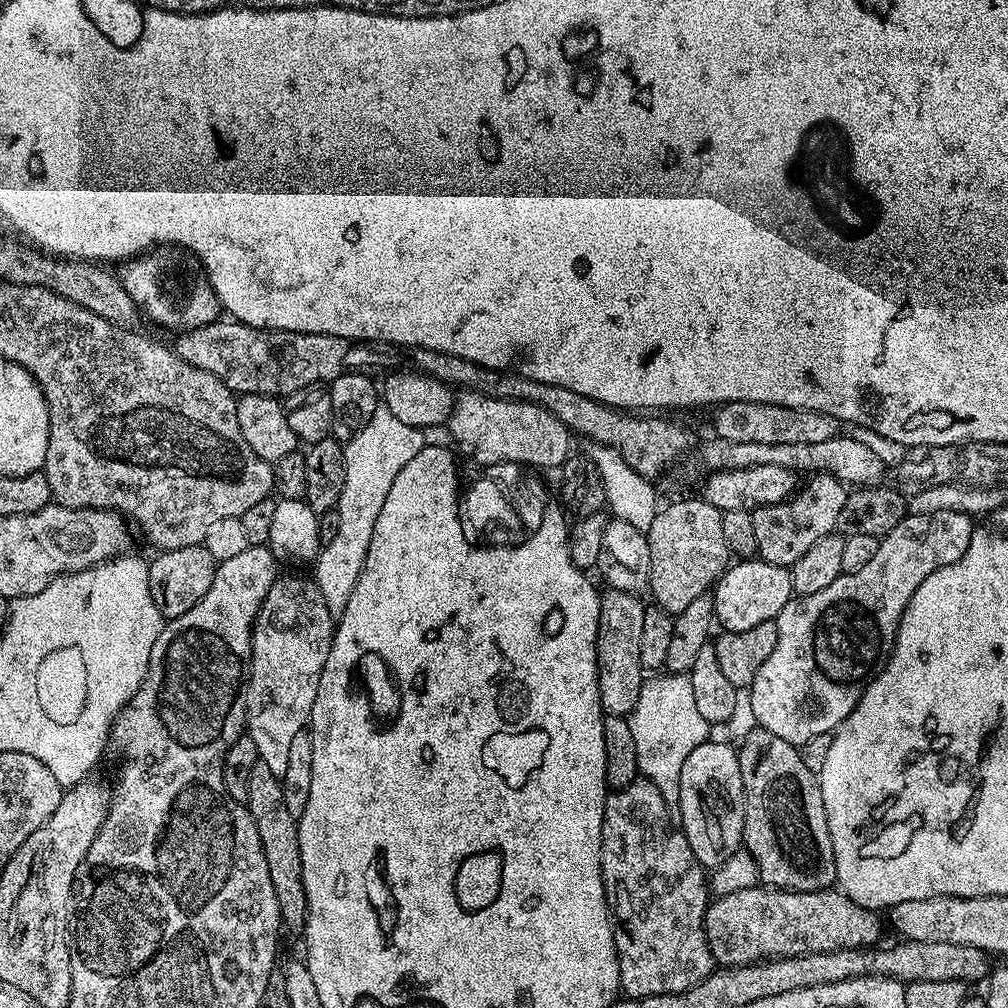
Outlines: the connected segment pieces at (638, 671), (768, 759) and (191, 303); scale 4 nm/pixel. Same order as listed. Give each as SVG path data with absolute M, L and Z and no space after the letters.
M617 588L605 591L600 598L600 625L598 626L598 638L596 639L596 665L600 673L598 674L598 694L600 695L600 706L601 709L607 715L610 716L622 716L629 717L632 715L634 706L638 702L638 694L642 690L646 679L646 670L642 666L642 653L641 653L641 643L642 643L642 618L644 617L644 609L646 607L645 601L640 601L641 597L639 595L633 594L631 592L623 592Z
M757 726L739 741L738 766L744 787L742 844L754 858L757 877L769 888L785 888L788 892L822 892L831 889L836 884L836 863L826 806L822 802L817 773L806 770L806 762L802 762L799 747Z
M156 246L139 256L133 256L118 272L119 280L136 303L156 324L164 328L177 328L177 333L191 332L207 324L217 323L222 309L203 271L194 263L191 255L172 246Z

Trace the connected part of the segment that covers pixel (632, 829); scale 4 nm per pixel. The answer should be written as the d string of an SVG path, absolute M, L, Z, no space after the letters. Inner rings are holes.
M638 778L630 786L609 791L604 803L600 839L600 873L604 897L619 931L616 953L620 955L620 992L625 997L674 994L690 990L714 970L712 951L704 933L704 915L710 903L706 870L694 858L683 831L674 823L670 805L651 780Z

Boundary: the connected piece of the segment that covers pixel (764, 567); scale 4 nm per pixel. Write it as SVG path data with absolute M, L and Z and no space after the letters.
M744 558L725 568L723 576L714 585L714 620L726 632L750 630L750 626L758 626L758 622L775 620L793 596L788 568L759 558Z

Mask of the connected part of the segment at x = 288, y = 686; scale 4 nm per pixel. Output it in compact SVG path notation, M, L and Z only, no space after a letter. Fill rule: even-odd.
M277 575L276 581L270 586L270 592L260 607L260 613L256 615L256 621L252 627L252 663L248 665L248 679L246 681L246 714L244 722L246 725L246 735L254 742L256 755L259 763L266 765L276 776L284 777L286 765L288 764L290 745L294 743L294 738L298 733L308 728L308 719L314 706L314 697L318 695L318 678L322 678L322 666L326 666L326 658L330 654L332 645L332 633L334 631L334 618L326 606L326 598L322 598L322 590L318 590L315 579L304 576L284 576Z

